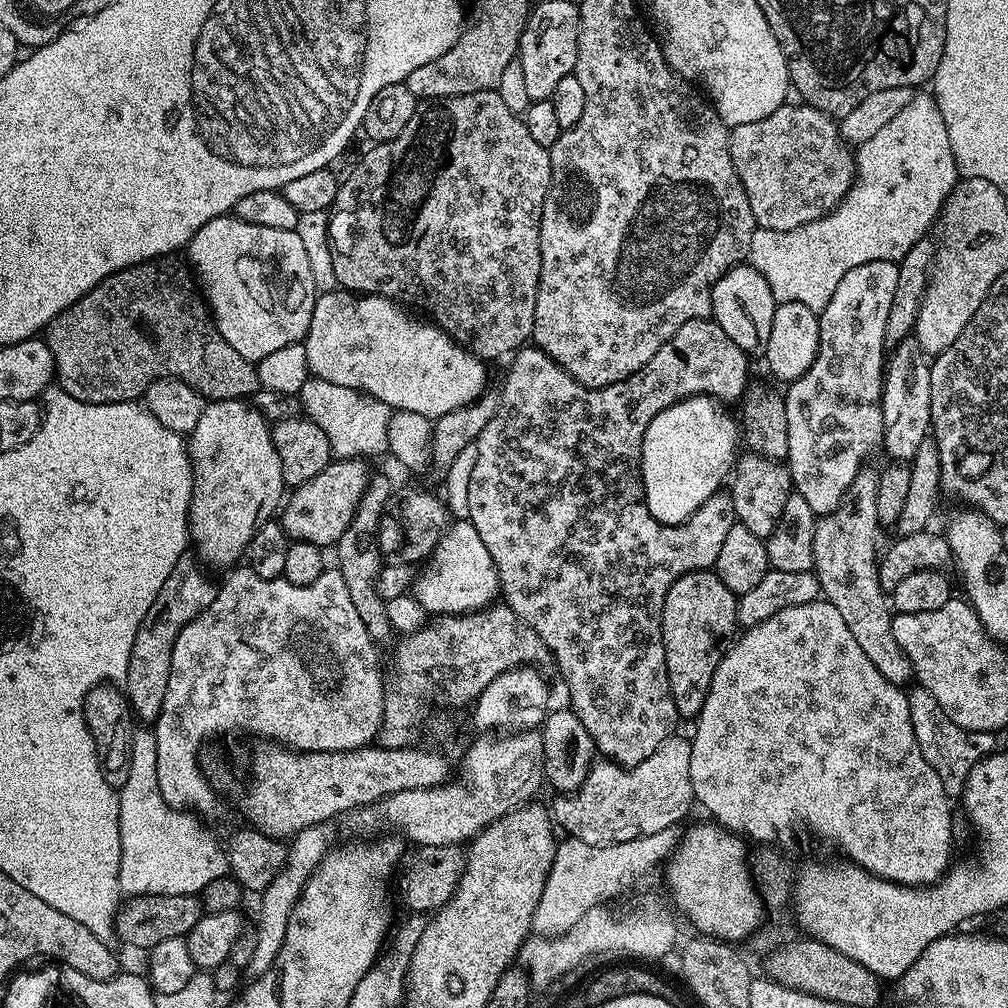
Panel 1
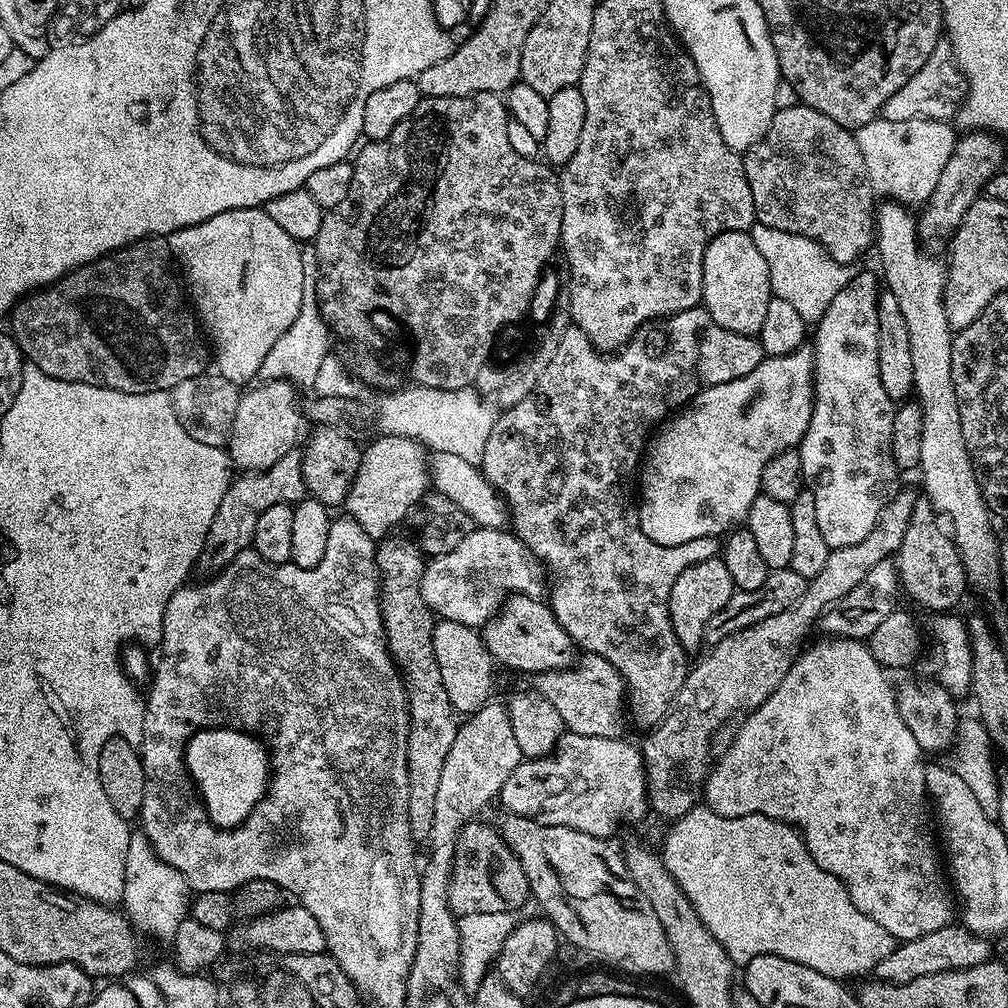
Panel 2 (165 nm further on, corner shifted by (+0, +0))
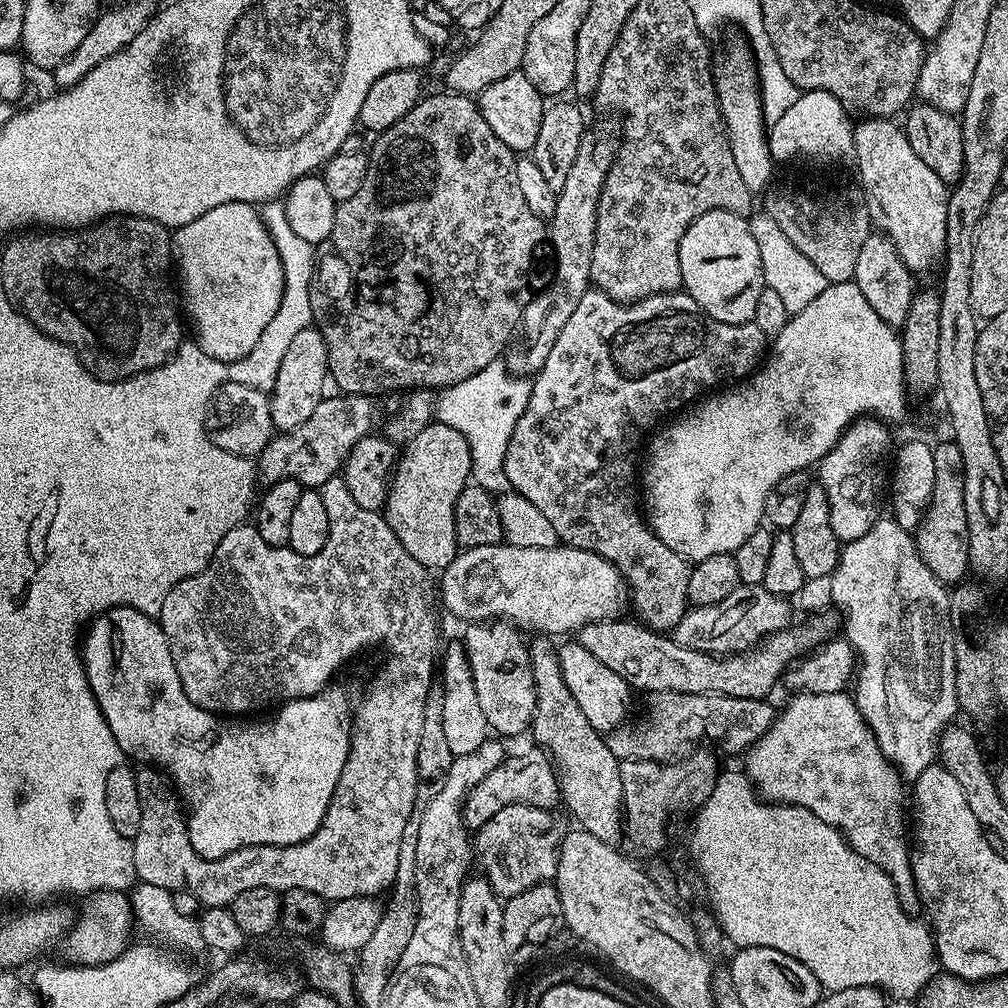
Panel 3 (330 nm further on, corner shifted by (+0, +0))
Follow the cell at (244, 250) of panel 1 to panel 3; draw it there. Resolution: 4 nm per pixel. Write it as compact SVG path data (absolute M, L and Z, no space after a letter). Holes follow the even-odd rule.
M226 202L222 206L214 206L214 210L206 210L202 218L194 218L194 222L186 222L181 228L171 233L174 253L175 271L180 271L178 292L184 295L182 312L192 323L194 342L206 354L223 364L241 360L262 338L266 326L270 326L270 318L278 314L278 306L284 293L284 271L278 258L278 250L272 241L261 209L255 204L246 202Z

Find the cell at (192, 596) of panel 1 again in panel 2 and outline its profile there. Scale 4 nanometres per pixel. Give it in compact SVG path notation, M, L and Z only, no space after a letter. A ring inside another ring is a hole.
M293 450L290 454L278 458L278 462L274 462L274 466L270 466L264 472L245 472L233 479L226 494L222 494L218 514L214 514L214 522L210 522L210 530L206 534L206 542L202 546L202 554L198 561L199 571L208 572L204 574L218 573L230 562L234 562L238 554L249 551L252 548L258 518L270 506L294 506L298 501L305 499L306 489L300 458L301 453Z

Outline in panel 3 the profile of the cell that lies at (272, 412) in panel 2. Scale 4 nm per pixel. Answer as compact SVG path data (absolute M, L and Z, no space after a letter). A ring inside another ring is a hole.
M319 327L300 331L294 337L294 342L290 342L290 350L286 350L282 366L278 366L276 381L270 393L273 429L287 430L306 422L306 418L314 414L314 406L318 406L318 402L324 399L324 383L327 385L329 380L328 347Z

